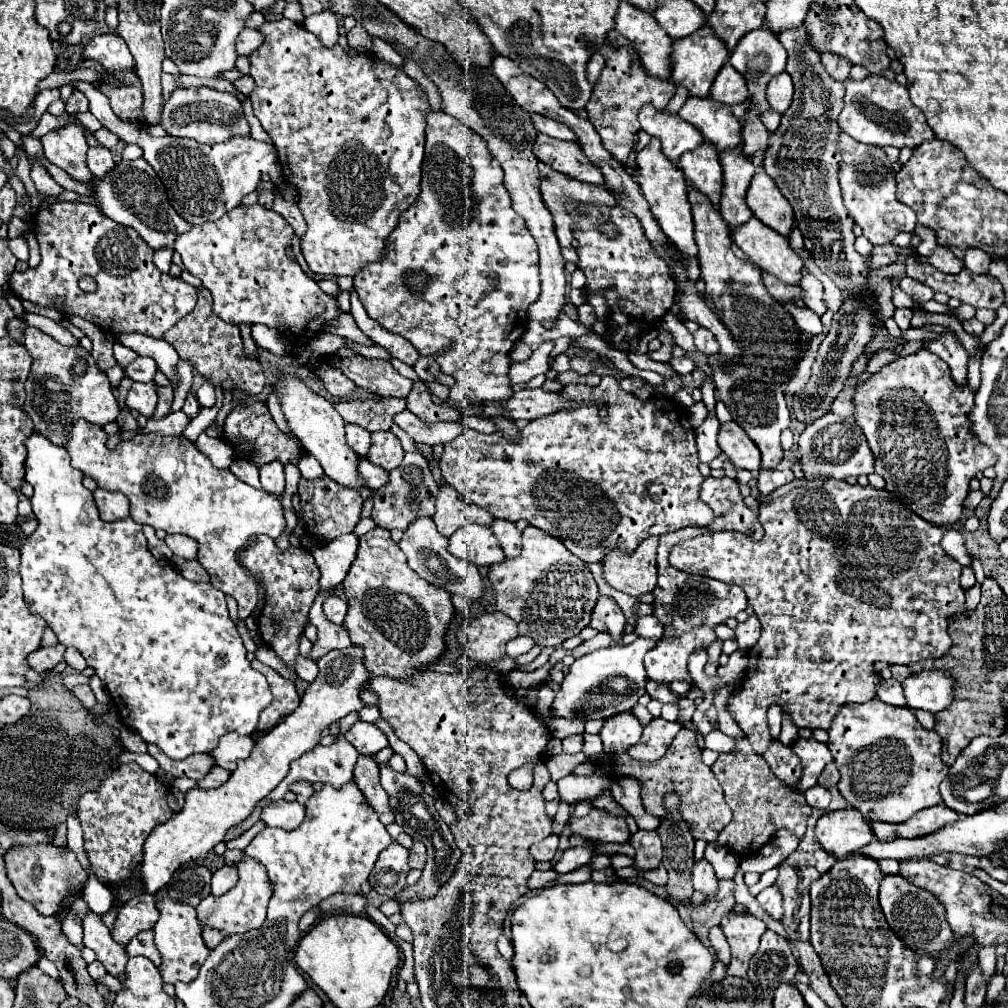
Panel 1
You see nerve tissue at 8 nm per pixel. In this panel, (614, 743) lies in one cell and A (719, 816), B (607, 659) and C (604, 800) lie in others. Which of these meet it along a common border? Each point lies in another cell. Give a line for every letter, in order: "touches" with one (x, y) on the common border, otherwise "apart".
A: touches (617, 754)
B: touches (616, 713)
C: apart

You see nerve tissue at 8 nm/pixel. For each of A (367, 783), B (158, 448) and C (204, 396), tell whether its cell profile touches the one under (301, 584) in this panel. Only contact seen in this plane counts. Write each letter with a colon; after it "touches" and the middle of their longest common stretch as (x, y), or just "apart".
A: apart
B: touches (246, 568)
C: apart

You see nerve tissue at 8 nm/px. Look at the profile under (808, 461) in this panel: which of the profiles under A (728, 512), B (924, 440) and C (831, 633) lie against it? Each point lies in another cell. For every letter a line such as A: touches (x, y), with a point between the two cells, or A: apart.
A: apart
B: touches (866, 441)
C: touches (824, 478)

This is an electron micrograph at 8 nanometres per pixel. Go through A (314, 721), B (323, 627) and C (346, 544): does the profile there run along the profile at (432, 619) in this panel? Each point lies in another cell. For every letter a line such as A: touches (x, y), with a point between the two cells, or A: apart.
A: touches (363, 658)
B: touches (347, 633)
C: touches (351, 562)

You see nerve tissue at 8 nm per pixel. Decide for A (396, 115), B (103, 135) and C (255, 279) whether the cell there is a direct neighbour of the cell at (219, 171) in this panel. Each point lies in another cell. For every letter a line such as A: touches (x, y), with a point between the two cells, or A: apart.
A: touches (277, 158)
B: touches (113, 132)
C: touches (217, 218)

